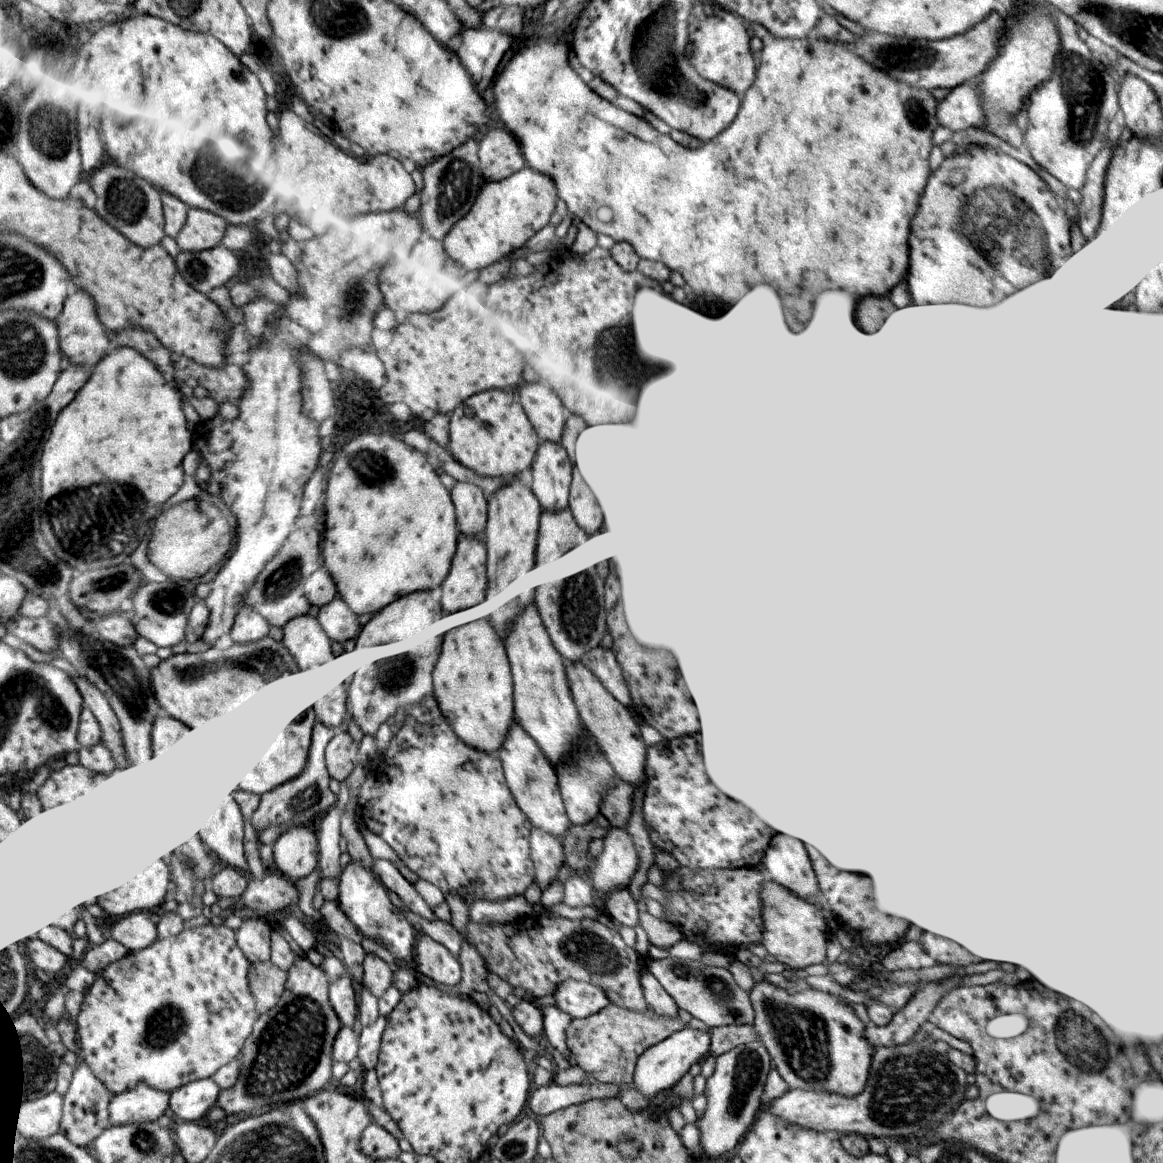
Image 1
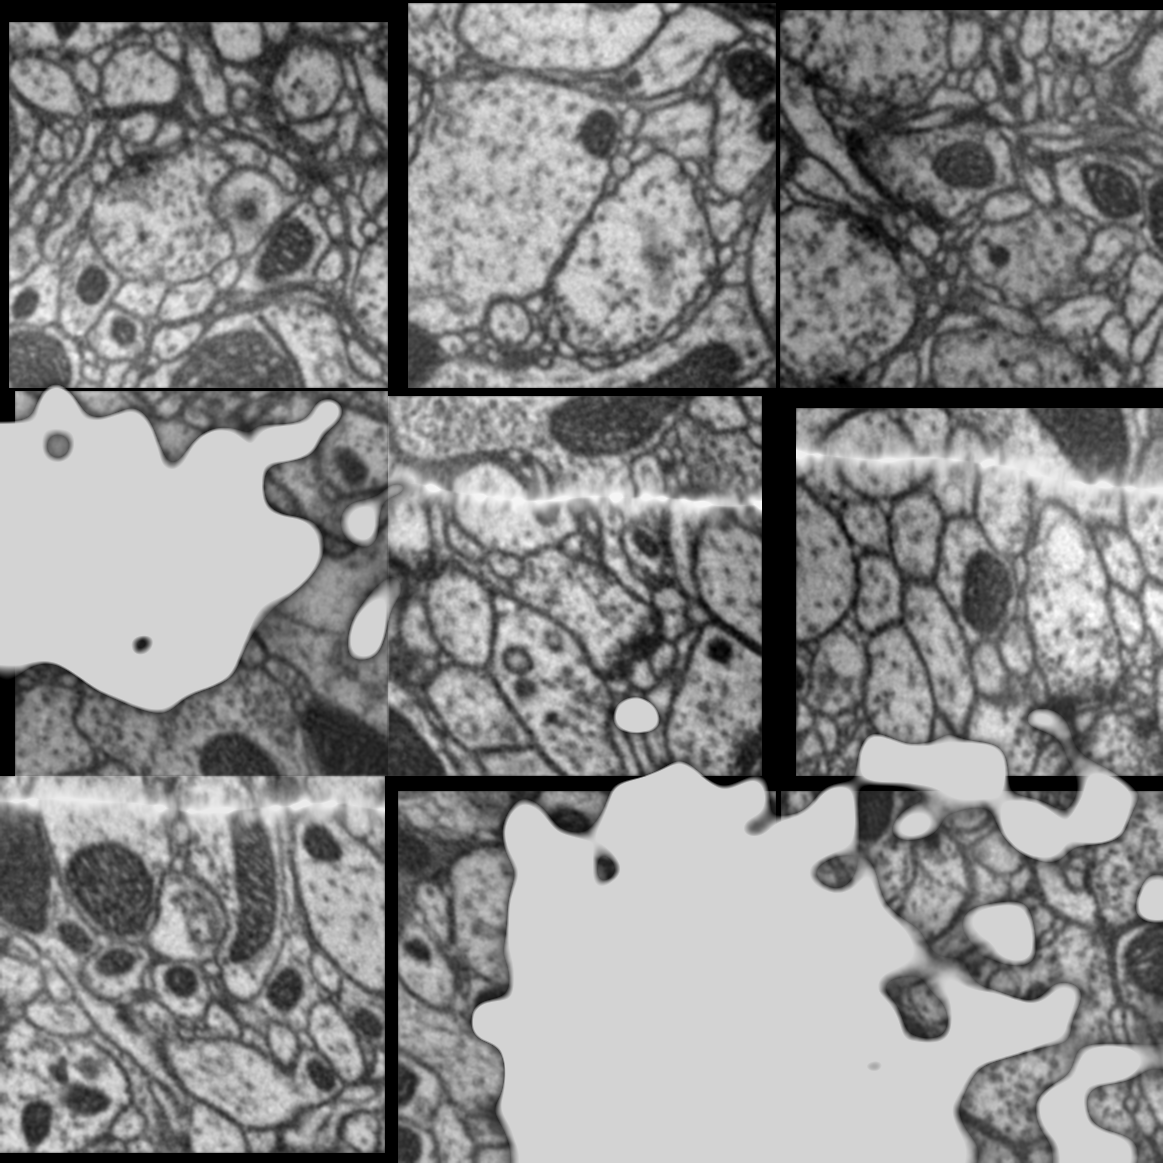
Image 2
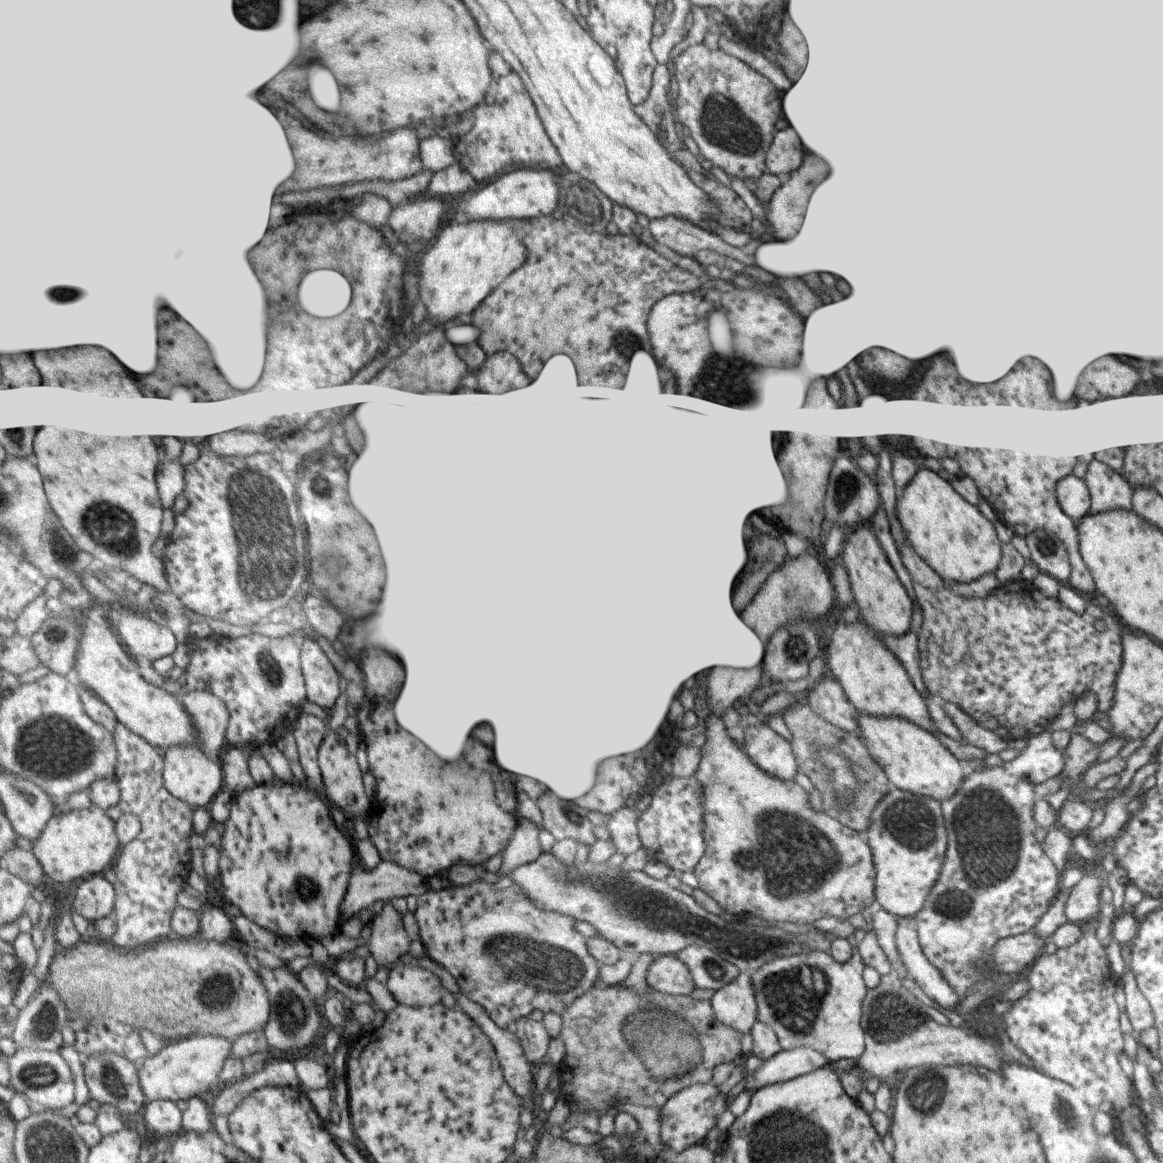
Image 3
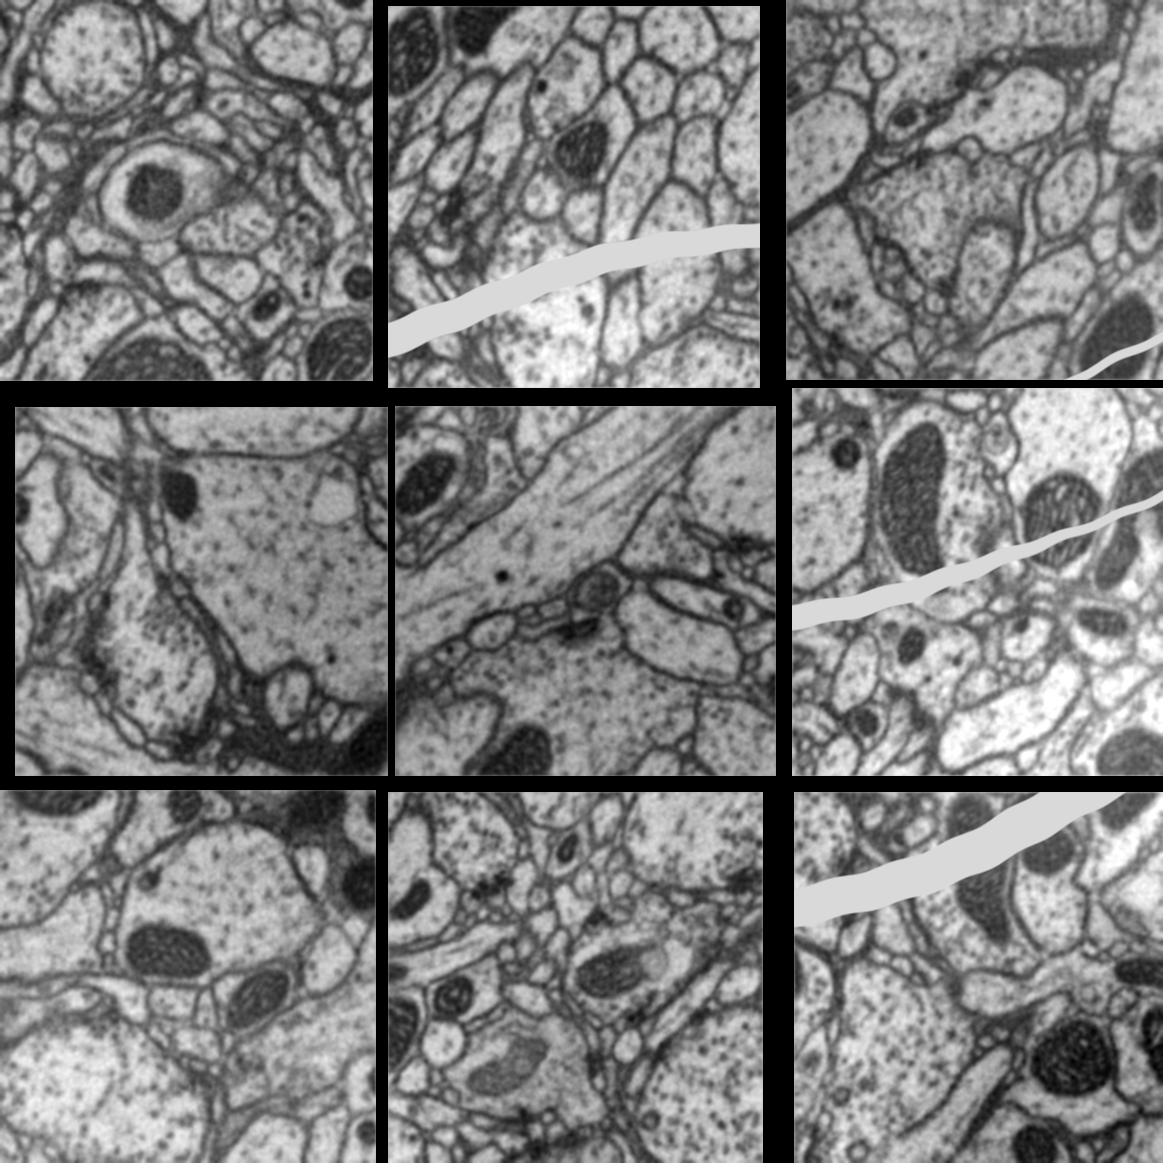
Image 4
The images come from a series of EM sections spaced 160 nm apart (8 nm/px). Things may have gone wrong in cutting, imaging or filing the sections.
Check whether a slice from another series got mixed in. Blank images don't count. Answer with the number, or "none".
none

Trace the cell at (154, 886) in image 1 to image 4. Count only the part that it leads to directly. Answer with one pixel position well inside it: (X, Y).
(285, 51)

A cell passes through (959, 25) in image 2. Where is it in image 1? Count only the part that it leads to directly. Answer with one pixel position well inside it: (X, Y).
(546, 848)

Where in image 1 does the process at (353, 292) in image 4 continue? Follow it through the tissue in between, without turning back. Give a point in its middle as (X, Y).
(39, 1119)

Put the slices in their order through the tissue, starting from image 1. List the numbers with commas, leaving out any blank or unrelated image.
1, 2, 4, 3

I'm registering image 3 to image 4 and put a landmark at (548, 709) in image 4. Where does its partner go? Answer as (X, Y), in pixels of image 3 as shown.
(618, 324)

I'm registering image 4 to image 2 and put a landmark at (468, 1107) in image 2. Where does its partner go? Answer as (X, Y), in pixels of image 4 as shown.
(302, 1086)

